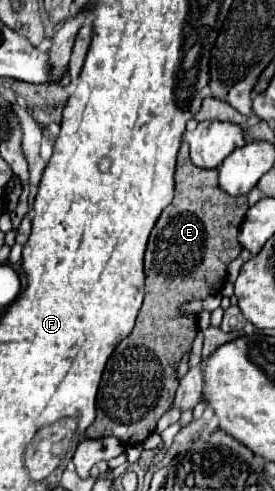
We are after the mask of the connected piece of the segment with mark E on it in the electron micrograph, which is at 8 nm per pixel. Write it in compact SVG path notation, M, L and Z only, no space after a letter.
M182 141L174 201L156 221L146 249L144 303L132 333L118 343L106 363L96 399L96 421L86 429L86 437L116 435L126 445L138 445L172 407L178 389L176 365L192 347L198 331L196 317L180 317L178 307L190 299L216 295L222 289L228 263L242 251L242 245L238 249L238 231L246 211L246 197L224 193L218 185L218 169L196 167L188 157L186 141Z

